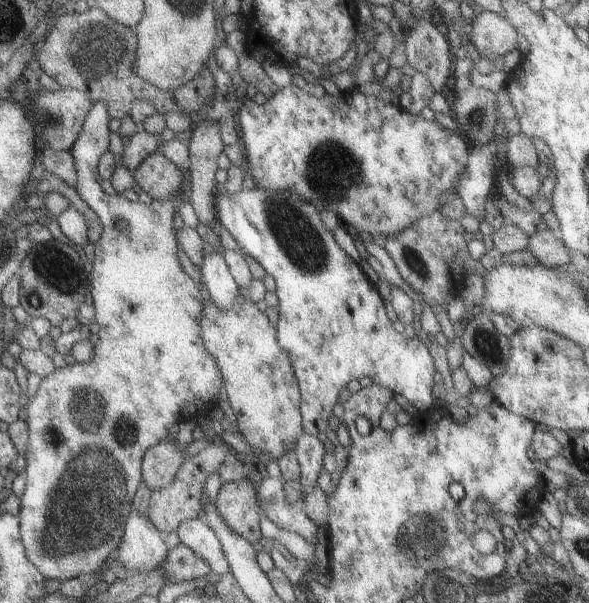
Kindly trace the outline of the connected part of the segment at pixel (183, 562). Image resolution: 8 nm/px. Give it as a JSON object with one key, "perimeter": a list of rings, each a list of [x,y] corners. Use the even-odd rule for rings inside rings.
{"perimeter":[[[177,544],[172,549],[167,548],[165,560],[159,567],[168,584],[194,581],[210,572],[209,567],[182,544]]]}

